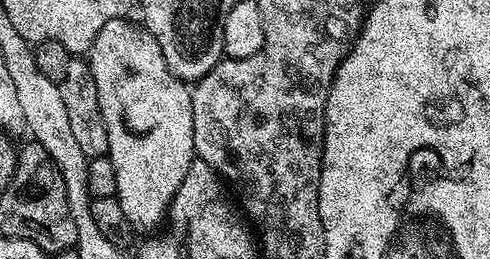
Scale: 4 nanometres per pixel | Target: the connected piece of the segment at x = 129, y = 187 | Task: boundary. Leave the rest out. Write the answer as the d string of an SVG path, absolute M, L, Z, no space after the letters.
M121 17L108 21L102 29L98 29L98 37L94 37L92 47L86 52L86 62L98 89L98 109L106 125L106 158L114 165L116 178L114 197L122 205L122 211L126 213L132 228L140 232L165 222L174 193L178 185L182 185L182 177L186 177L193 159L196 158L194 113L191 90L186 86L185 80L177 77L166 65L162 57L162 45L158 45L147 27L135 27L134 24L127 23L128 21Z

